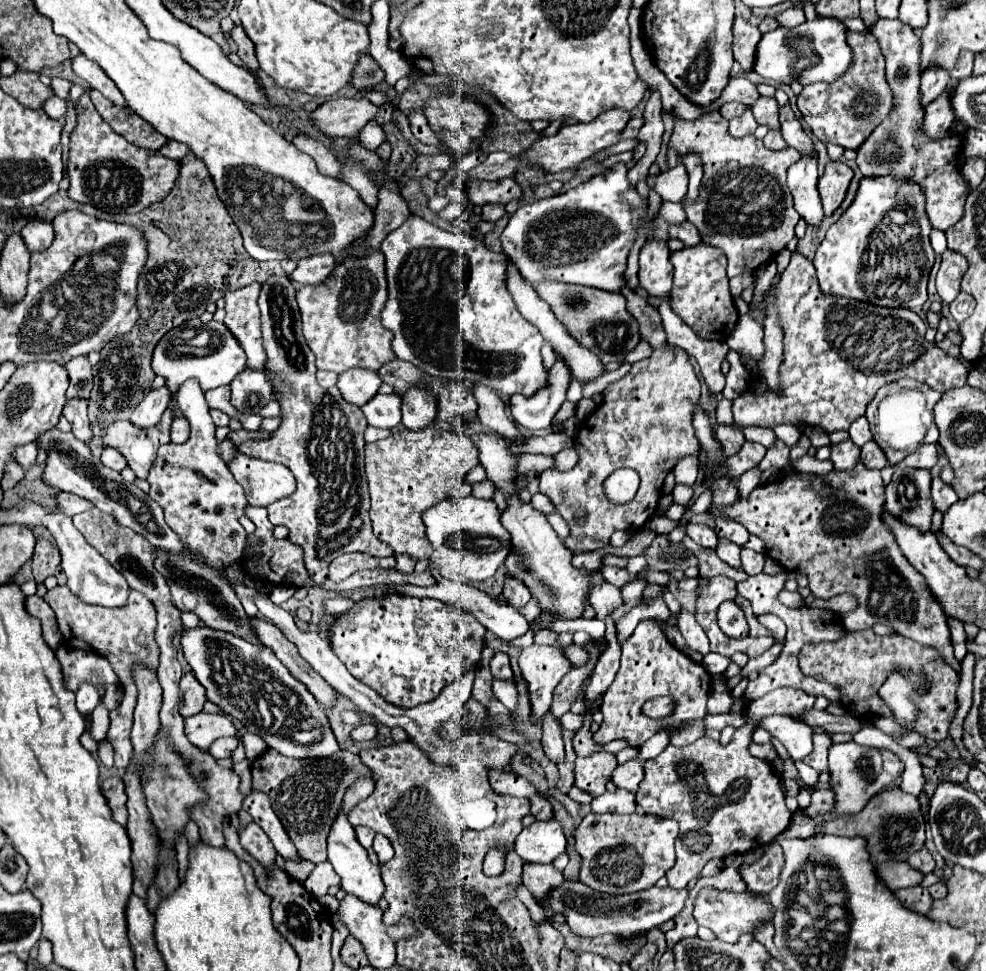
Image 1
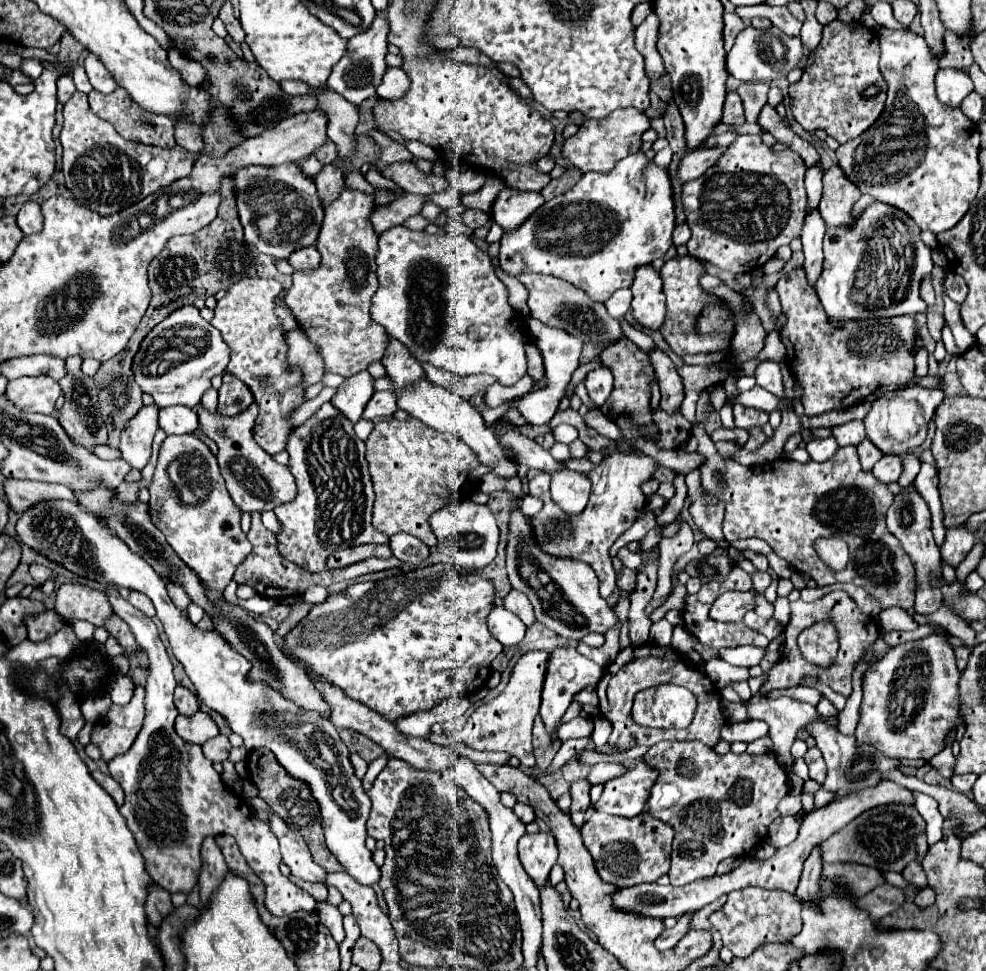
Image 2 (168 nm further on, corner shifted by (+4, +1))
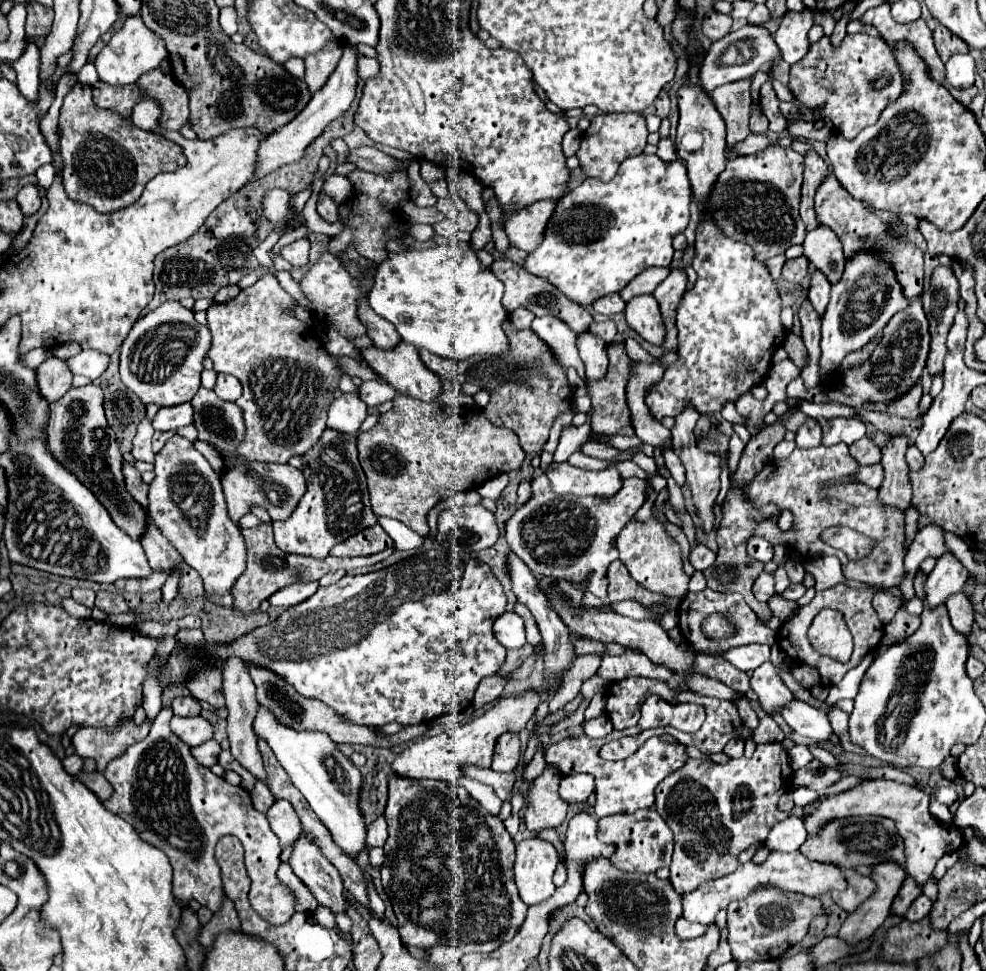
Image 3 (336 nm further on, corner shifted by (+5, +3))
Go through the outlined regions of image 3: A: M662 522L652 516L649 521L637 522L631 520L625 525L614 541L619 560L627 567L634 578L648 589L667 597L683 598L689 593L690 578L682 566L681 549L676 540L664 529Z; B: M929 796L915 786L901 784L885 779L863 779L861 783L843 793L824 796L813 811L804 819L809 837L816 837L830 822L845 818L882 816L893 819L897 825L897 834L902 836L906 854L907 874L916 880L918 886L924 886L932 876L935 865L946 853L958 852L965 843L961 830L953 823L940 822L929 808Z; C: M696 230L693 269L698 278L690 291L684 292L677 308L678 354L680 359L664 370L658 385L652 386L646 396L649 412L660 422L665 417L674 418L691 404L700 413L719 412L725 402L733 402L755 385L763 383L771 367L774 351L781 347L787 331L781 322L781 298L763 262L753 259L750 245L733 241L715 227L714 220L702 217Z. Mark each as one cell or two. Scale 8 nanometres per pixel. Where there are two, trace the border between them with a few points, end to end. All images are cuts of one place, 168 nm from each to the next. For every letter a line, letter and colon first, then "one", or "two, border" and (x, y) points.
A: one
B: one
C: one

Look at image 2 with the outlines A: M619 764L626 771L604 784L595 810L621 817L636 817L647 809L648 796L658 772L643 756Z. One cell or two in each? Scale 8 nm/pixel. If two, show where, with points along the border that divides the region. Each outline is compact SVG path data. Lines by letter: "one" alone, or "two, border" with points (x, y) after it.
A: one

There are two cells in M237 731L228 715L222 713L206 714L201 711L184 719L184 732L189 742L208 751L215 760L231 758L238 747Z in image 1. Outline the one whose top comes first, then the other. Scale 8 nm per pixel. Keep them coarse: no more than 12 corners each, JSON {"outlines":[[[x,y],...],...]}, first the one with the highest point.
{"outlines":[[[199,712],[184,719],[189,742],[208,751],[238,729],[226,714]],[[236,736],[218,738],[208,753],[215,760],[231,758]]]}

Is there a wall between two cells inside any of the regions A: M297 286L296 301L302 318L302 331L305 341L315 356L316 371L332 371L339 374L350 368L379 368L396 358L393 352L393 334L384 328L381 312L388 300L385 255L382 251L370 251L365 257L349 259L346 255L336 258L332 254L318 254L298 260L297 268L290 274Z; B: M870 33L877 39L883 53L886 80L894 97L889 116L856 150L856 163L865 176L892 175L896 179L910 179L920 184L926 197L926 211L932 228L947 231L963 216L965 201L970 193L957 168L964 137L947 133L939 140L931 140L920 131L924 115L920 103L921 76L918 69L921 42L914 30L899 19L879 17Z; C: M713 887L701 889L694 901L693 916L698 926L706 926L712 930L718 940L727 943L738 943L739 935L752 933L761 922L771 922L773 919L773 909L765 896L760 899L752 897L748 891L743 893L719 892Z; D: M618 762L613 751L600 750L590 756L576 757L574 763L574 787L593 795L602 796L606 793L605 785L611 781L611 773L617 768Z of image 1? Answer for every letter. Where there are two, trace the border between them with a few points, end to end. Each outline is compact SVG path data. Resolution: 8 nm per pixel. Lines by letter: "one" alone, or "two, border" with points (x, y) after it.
A: two, border (339, 258), (331, 274), (326, 279), (314, 285), (297, 287)
B: one
C: one
D: one

